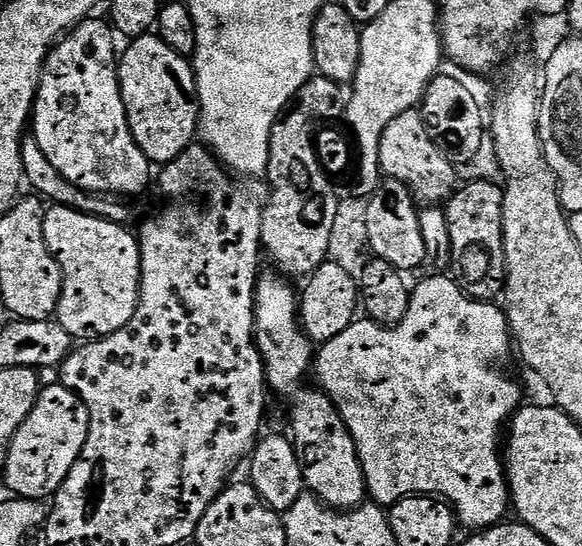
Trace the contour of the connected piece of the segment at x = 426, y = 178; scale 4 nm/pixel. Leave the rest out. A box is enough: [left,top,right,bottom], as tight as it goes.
[379,108,457,207]

